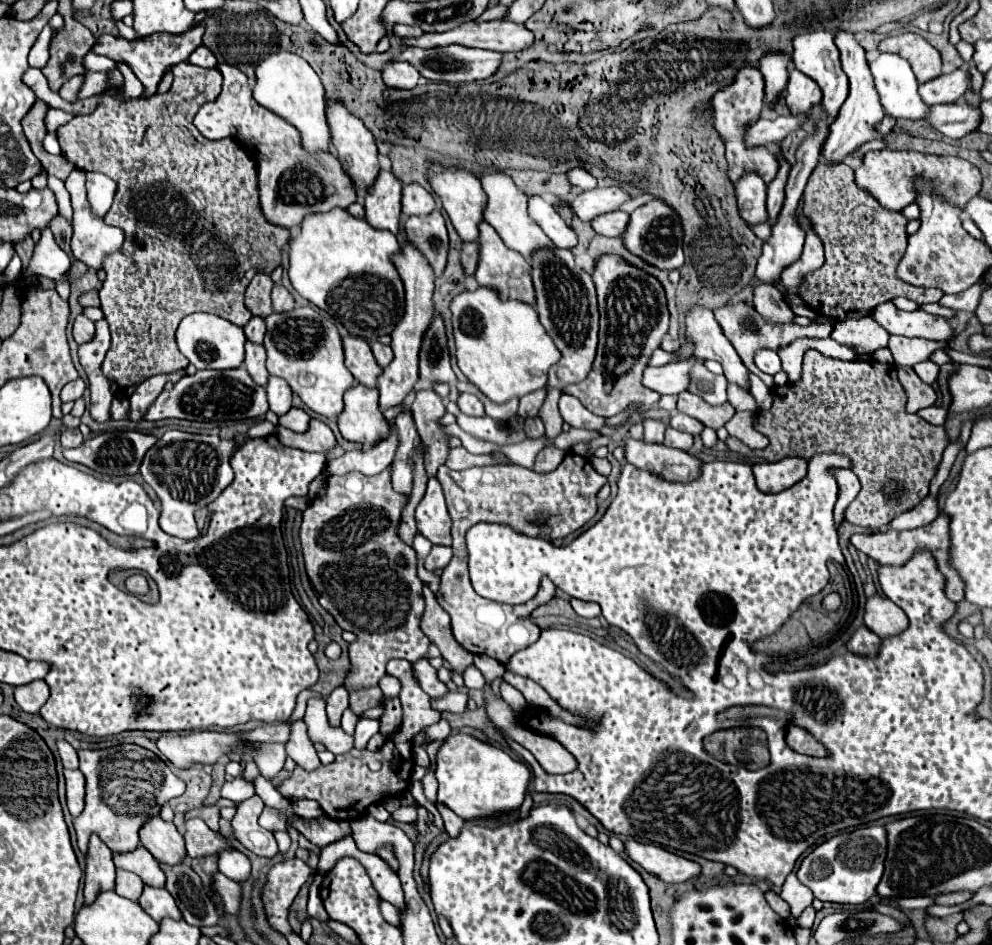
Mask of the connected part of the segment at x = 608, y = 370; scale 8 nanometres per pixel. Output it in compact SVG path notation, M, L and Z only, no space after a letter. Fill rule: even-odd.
M604 255L598 259L596 269L592 273L596 291L598 291L598 307L600 307L600 333L598 333L598 351L596 351L596 359L592 363L592 369L588 373L588 377L580 383L572 383L568 385L562 393L570 393L576 399L582 401L582 405L586 409L590 409L592 413L600 415L600 417L612 417L618 415L622 411L628 409L628 405L638 405L638 413L646 413L650 411L660 395L652 393L650 389L644 389L640 385L640 377L644 367L648 365L648 359L652 355L652 351L656 347L660 347L662 337L668 331L668 309L666 309L666 297L664 297L664 289L662 285L650 277L648 273L628 265L626 261L612 257L612 255Z

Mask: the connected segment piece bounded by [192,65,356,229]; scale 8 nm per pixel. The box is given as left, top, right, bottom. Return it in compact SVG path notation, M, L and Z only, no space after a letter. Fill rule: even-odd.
M220 65L218 69L224 77L222 93L214 101L202 105L192 123L202 137L210 141L224 137L236 139L238 145L254 159L260 209L268 223L290 229L300 225L308 213L324 213L332 207L346 209L356 201L356 189L334 153L306 151L298 129L252 99L252 87L240 69L232 65Z

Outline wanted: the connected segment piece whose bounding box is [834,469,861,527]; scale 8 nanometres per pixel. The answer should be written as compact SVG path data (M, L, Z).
M838 469L836 481L838 481L839 497L834 507L834 521L838 527L845 520L844 511L858 495L861 485L858 477L848 469Z

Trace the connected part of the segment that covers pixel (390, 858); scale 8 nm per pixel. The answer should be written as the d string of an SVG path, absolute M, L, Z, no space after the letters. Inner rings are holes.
M382 845L382 847L376 851L376 855L378 855L380 859L384 859L384 861L390 865L390 869L392 869L394 873L398 871L398 859L396 859L396 855L394 855L392 845Z

